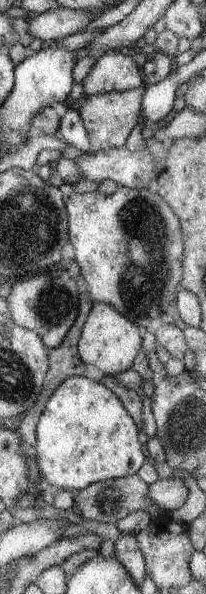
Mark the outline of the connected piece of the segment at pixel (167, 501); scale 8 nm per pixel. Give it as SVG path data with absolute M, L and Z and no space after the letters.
M158 479L149 487L148 496L150 496L150 500L156 506L160 506L165 515L184 504L189 493L189 488L183 479Z

